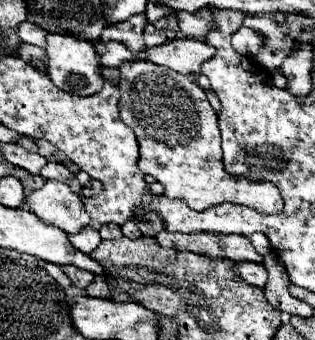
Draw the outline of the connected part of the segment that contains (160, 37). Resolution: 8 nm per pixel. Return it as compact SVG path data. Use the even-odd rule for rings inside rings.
M153 24L145 26L145 46L147 48L165 44L167 40L173 40L173 38L175 38L175 32L171 32L171 30L157 30Z

